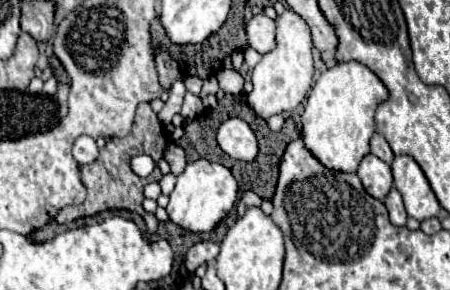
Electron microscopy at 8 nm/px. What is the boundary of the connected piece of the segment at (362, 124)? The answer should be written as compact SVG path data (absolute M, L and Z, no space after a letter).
M348 61L330 67L316 81L302 113L302 141L306 149L326 169L356 173L362 157L370 153L368 141L374 135L374 111L382 97L388 97L388 89L362 63Z

